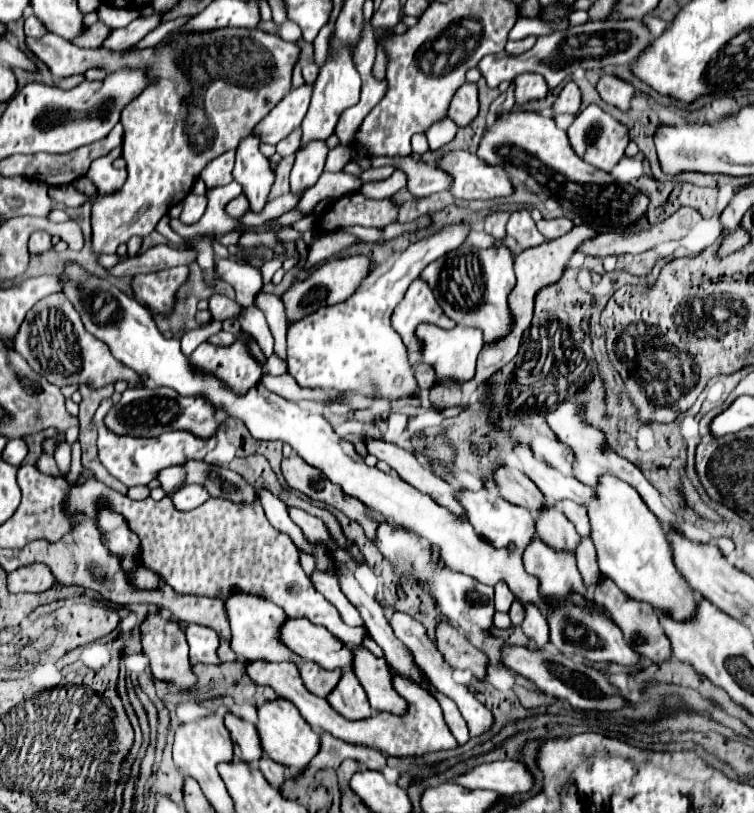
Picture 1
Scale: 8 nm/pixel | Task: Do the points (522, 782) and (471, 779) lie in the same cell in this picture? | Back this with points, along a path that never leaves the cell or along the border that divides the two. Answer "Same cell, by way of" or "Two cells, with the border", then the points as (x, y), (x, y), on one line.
Same cell, by way of (497, 776)

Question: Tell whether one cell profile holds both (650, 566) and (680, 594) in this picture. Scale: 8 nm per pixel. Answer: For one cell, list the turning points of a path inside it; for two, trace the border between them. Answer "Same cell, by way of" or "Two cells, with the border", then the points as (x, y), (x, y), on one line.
Same cell, by way of (661, 583)

